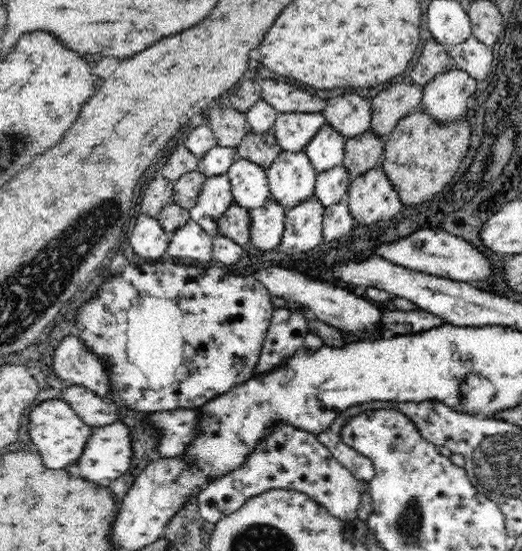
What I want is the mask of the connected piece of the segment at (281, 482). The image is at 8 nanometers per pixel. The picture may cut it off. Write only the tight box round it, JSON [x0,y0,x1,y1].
[196,426,362,524]

